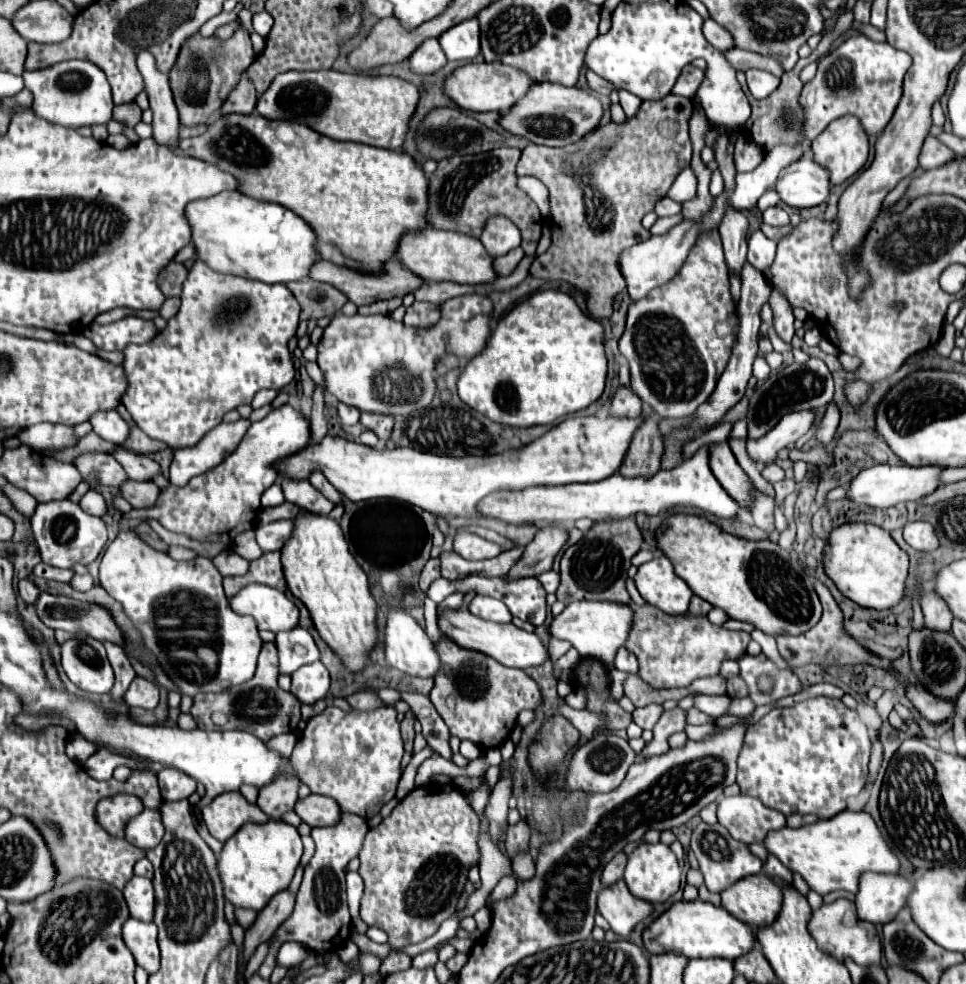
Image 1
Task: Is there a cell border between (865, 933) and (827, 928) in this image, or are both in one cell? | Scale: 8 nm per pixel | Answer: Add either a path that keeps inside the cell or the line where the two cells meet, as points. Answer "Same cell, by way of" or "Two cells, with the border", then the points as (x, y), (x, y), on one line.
Same cell, by way of (846, 930)

